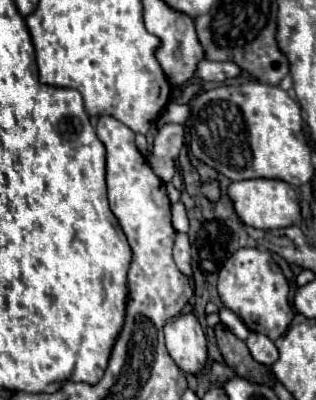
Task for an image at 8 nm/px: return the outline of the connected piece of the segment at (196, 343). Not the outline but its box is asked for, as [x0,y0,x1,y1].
[165,313,207,373]

